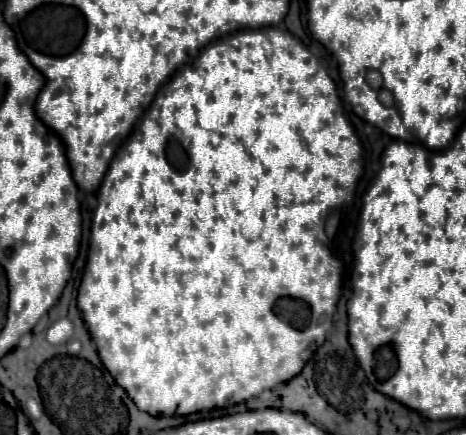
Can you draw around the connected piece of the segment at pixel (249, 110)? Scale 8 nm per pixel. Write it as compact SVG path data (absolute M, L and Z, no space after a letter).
M238 30L204 48L194 64L180 68L162 84L146 118L136 126L128 142L116 152L98 194L98 208L92 218L90 252L78 290L78 308L98 346L98 354L114 376L128 390L140 410L152 416L186 416L212 408L226 408L250 400L276 384L300 374L302 366L326 340L340 298L341 263L324 246L324 222L330 210L354 194L360 178L362 146L340 110L341 99L332 78L320 60L306 50L288 30Z

